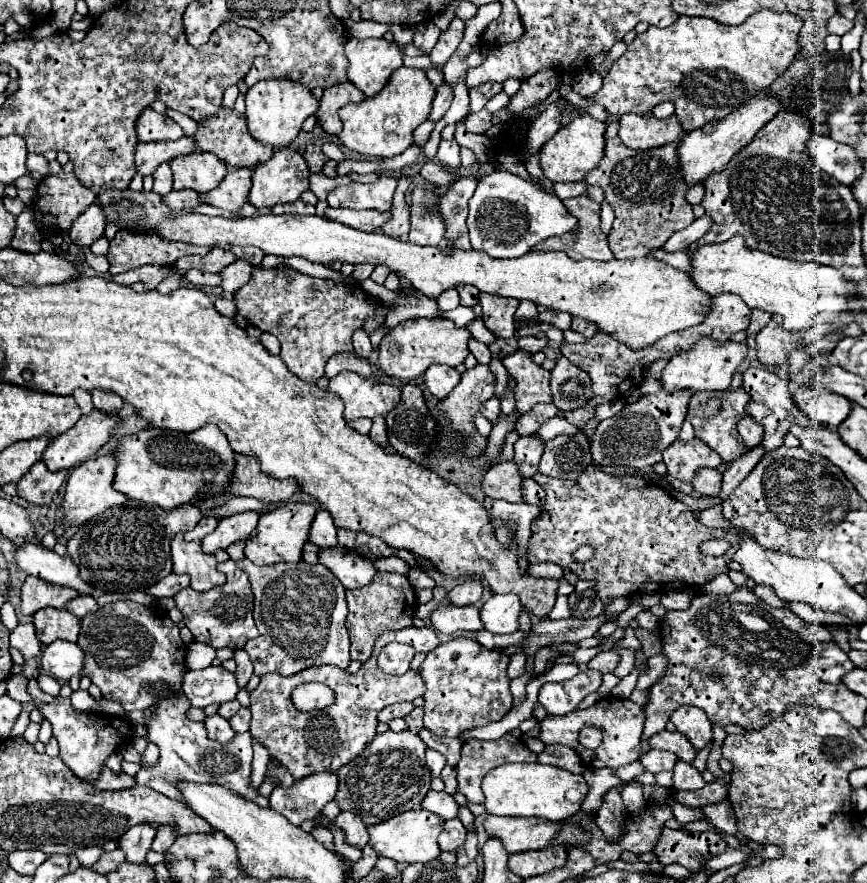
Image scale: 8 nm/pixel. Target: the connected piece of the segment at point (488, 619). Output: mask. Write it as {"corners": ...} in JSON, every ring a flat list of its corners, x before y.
{"corners":[[493,594,481,608,485,630,493,634,511,634,519,630,519,614,523,604,515,594]]}

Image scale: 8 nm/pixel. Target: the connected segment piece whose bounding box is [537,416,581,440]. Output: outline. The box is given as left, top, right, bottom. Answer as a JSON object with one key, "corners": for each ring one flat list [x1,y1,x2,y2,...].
{"corners":[[555,416,555,418,547,420,547,422,539,428,539,432,537,432,537,434,539,434,543,440,551,440,553,436,559,436,559,434,575,436,575,434,579,434,579,432,581,432,581,428,577,428,575,424,569,424,567,420,563,420,563,418]]}

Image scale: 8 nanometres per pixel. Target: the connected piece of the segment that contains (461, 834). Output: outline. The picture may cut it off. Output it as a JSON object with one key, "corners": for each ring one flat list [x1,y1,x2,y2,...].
{"corners":[[453,818,453,820,445,822,445,830,439,836,439,846,441,846,441,850,455,854,457,848,461,848,465,844,465,838,467,838,465,826,461,824,459,818]]}

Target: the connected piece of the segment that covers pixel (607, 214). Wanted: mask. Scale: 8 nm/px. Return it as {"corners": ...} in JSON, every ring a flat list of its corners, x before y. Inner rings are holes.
{"corners":[[606,200,601,204,601,224,600,227,604,233,608,233,615,218,615,214]]}

